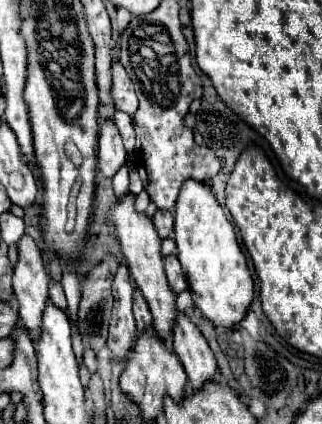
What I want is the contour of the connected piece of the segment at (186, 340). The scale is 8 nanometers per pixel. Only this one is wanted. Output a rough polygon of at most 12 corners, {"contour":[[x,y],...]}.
{"contour":[[182,311],[172,349],[190,389],[214,379],[214,353]]}

